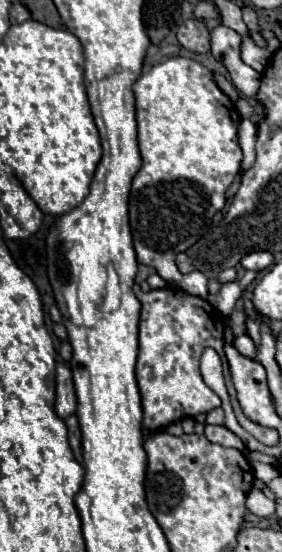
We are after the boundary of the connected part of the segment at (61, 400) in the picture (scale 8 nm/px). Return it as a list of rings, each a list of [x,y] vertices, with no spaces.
[[[57,364],[57,402],[55,410],[61,418],[67,418],[69,414],[75,414],[77,408],[77,396],[73,388],[73,378],[71,370],[67,364]]]

